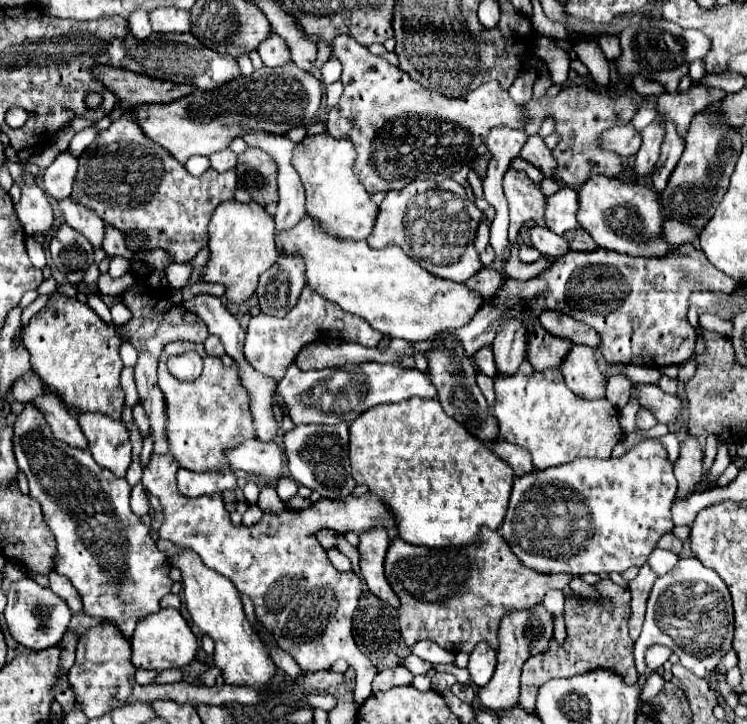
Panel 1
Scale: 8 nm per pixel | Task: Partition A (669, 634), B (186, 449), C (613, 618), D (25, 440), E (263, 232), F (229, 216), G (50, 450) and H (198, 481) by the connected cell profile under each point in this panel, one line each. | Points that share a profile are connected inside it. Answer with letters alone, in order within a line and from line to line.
A
B
C
D G
E F
H

